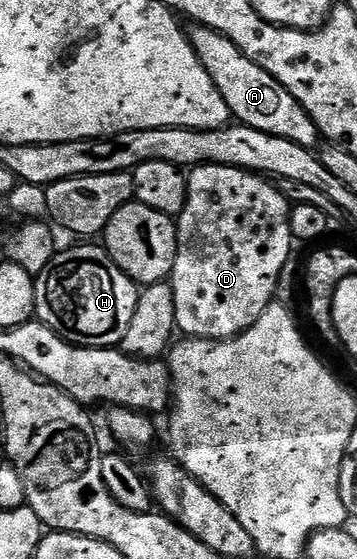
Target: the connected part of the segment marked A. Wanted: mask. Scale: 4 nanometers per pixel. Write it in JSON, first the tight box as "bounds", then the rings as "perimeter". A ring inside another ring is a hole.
{"bounds":[188,24,320,150],"perimeter":[[[195,24],[193,28],[188,33],[190,46],[194,48],[212,83],[216,83],[235,122],[256,127],[256,131],[264,131],[280,139],[292,139],[292,143],[308,150],[313,150],[319,144],[320,134],[316,123],[307,115],[304,107],[296,103],[294,96],[276,79],[272,79],[268,71],[264,71],[264,67],[248,59],[248,55],[244,55],[240,47],[236,47],[236,43],[232,43],[224,35],[200,24]]]}

